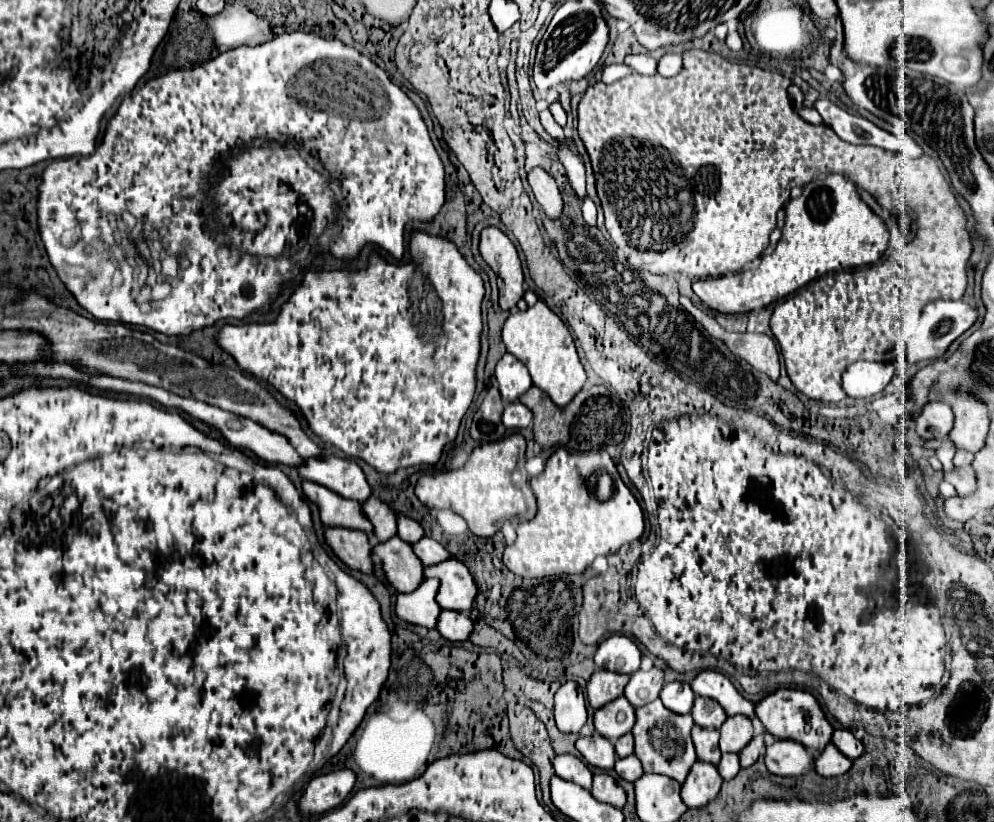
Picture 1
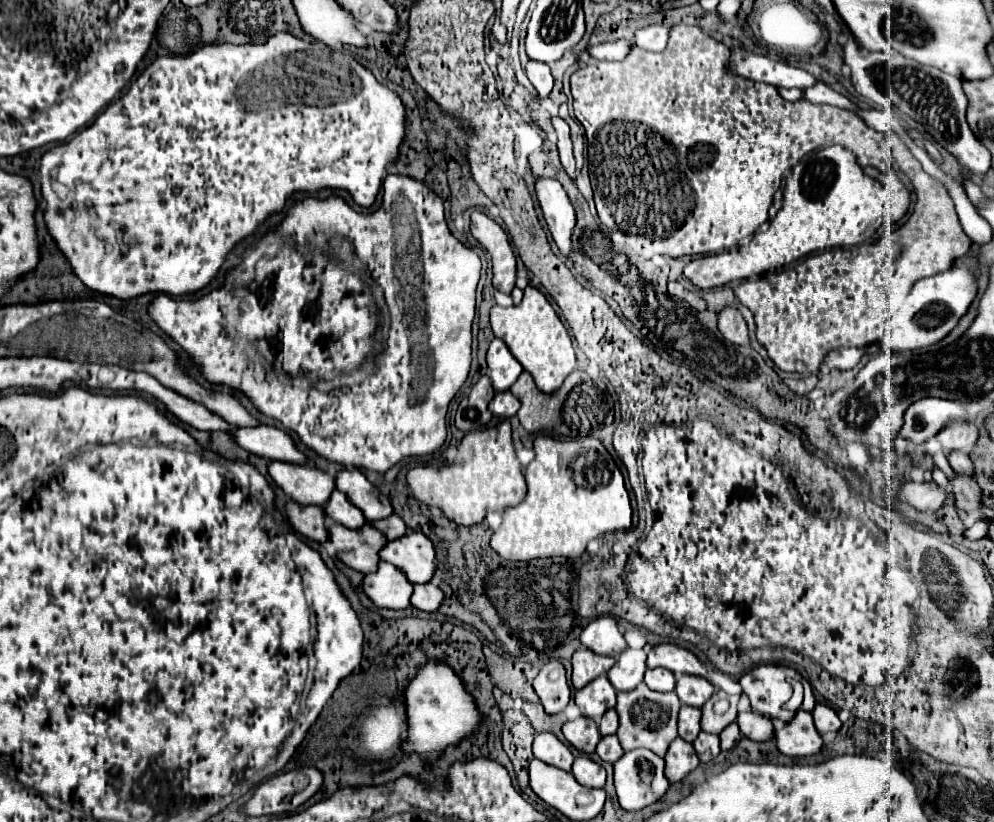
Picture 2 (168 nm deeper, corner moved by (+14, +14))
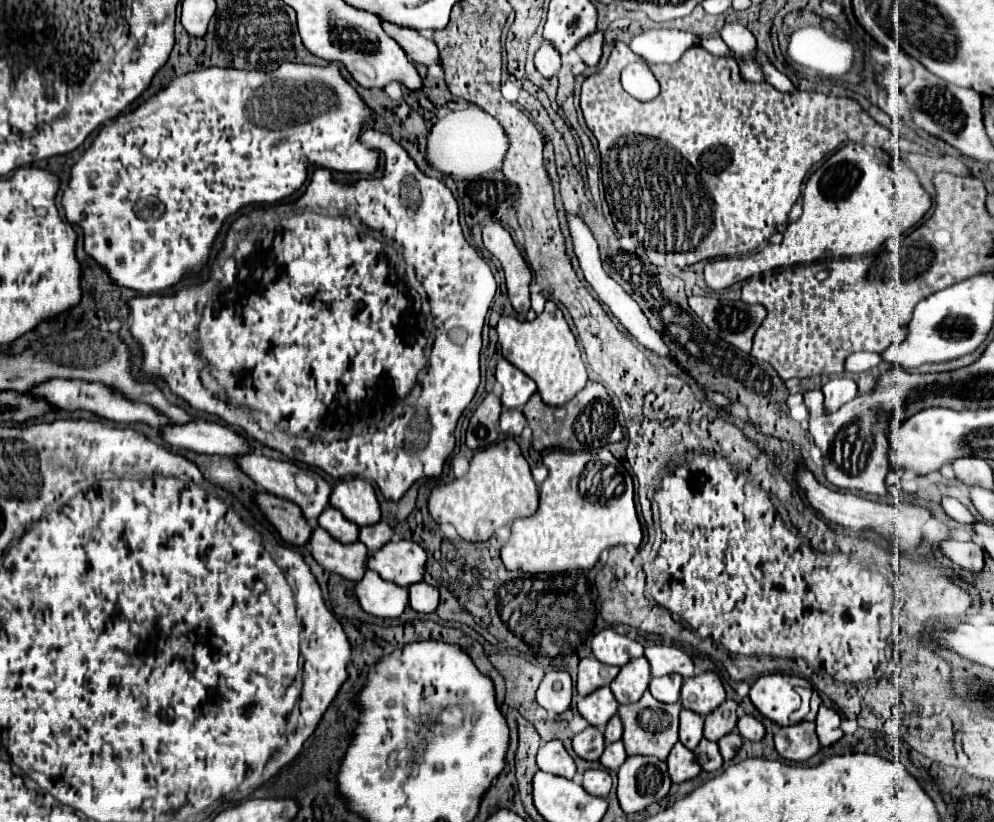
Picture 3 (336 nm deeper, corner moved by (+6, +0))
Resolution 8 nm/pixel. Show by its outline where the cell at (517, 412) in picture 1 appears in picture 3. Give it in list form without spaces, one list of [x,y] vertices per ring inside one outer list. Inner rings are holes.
[[[502,410],[500,414],[500,432],[506,436],[520,436],[526,426],[526,418],[520,410]]]

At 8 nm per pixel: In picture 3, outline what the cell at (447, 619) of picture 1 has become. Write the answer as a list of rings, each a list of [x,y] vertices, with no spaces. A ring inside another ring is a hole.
[[[416,582],[414,586],[408,586],[408,598],[410,606],[418,612],[434,612],[438,608],[438,588],[426,584],[426,582]]]

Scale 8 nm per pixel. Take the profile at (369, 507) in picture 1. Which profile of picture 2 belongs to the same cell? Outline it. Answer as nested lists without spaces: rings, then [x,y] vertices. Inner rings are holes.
[[[336,490],[332,496],[330,496],[330,502],[324,506],[326,508],[326,514],[344,524],[346,528],[362,528],[362,524],[366,524],[366,518],[362,514],[360,508],[356,508],[346,494],[342,494],[340,490]]]

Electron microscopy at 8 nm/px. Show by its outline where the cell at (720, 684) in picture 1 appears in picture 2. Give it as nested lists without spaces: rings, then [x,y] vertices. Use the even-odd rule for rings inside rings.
[[[660,644],[650,648],[648,652],[648,668],[662,666],[674,674],[694,674],[708,678],[708,672],[704,664],[698,660],[698,656],[682,646],[674,644]]]

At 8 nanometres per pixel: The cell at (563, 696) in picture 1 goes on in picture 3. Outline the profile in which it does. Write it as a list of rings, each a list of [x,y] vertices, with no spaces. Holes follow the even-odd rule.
[[[548,670],[536,692],[536,700],[550,714],[562,714],[572,702],[572,678],[564,670]]]

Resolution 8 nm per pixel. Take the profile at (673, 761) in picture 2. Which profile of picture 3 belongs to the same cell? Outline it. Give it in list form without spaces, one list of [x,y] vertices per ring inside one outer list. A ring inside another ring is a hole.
[[[676,742],[676,746],[670,750],[670,756],[666,758],[666,762],[668,762],[668,772],[670,772],[670,778],[674,784],[690,780],[690,778],[698,776],[702,770],[696,756],[682,742]]]

